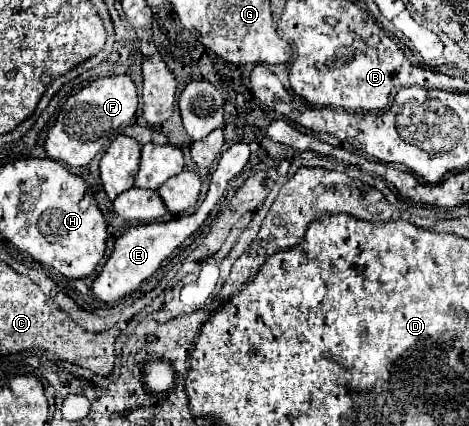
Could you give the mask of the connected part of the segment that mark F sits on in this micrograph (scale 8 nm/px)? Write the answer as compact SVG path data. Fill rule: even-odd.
M122 74L94 80L92 84L72 94L58 112L58 118L54 126L50 126L44 142L48 158L64 162L66 166L86 166L98 152L108 146L108 140L112 142L120 134L120 130L130 124L136 114L136 108L138 94L130 76Z

